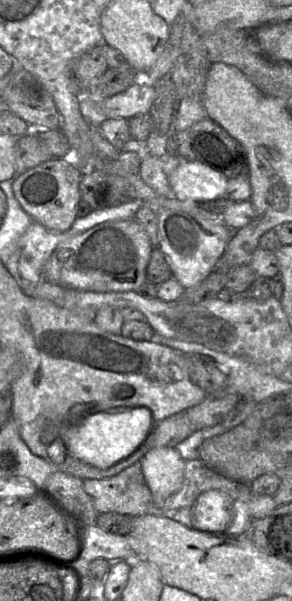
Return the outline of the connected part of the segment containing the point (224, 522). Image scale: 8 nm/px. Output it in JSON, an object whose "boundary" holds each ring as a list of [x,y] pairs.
{"boundary":[[[209,490],[198,496],[190,511],[192,529],[208,534],[223,532],[232,518],[232,507],[225,494]]]}

